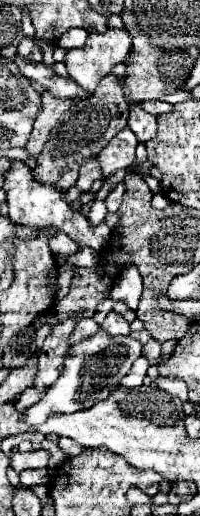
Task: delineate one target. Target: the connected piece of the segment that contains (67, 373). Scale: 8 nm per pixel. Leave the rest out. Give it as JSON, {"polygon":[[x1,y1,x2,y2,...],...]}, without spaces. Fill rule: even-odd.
{"polygon":[[100,328,94,336,88,336,78,344,74,344,72,348,68,348,60,378,46,390,40,402,32,404,22,414,22,422,26,422,28,426,40,426,50,418,50,414,72,414,78,410,92,408,96,402,106,400,106,396,110,394,110,386,118,384,128,374,132,362,140,356,142,356,140,342,132,340,130,336,110,338,110,334,106,334]]}

